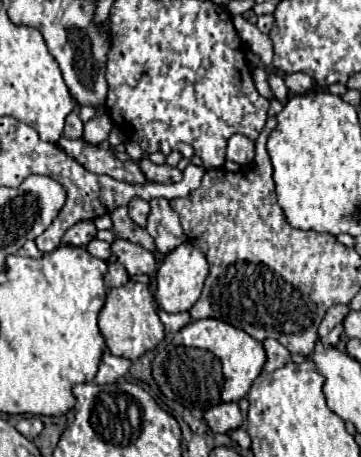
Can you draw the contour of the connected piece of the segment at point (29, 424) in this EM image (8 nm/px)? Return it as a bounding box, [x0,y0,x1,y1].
[16,417,42,439]

